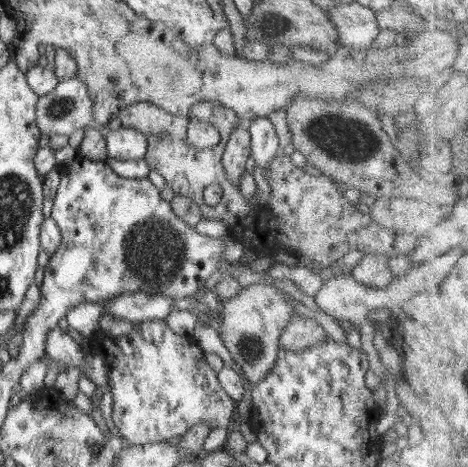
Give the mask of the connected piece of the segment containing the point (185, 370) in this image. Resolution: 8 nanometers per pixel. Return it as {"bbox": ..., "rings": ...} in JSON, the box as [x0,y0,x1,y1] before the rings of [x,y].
{"bbox":[103,319,237,445],"rings":[[[165,319],[138,323],[131,333],[114,338],[113,343],[116,348],[113,351],[113,365],[109,365],[107,357],[103,357],[109,391],[114,400],[112,419],[120,434],[131,445],[167,442],[171,437],[184,436],[199,421],[209,423],[213,429],[231,428],[235,425],[237,403],[221,388],[201,347],[188,341],[186,336],[176,335]]]}

